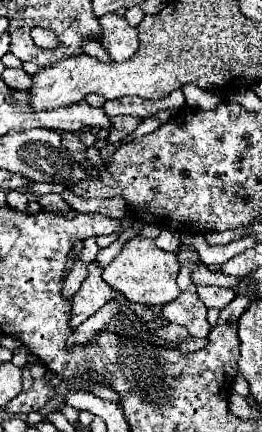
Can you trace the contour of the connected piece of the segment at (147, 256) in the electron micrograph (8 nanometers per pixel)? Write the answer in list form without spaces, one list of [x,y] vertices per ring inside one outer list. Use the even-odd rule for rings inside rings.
[[[141,232],[123,246],[123,250],[109,266],[105,266],[103,280],[131,302],[139,302],[147,306],[163,306],[173,302],[179,294],[179,288],[175,284],[177,274],[179,274],[177,256],[173,252],[165,252],[157,248],[155,238]]]

